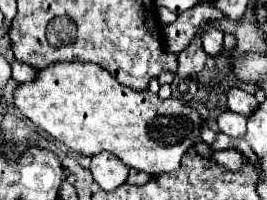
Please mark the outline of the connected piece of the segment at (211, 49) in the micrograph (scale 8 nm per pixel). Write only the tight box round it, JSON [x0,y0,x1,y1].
[202,28,224,59]

